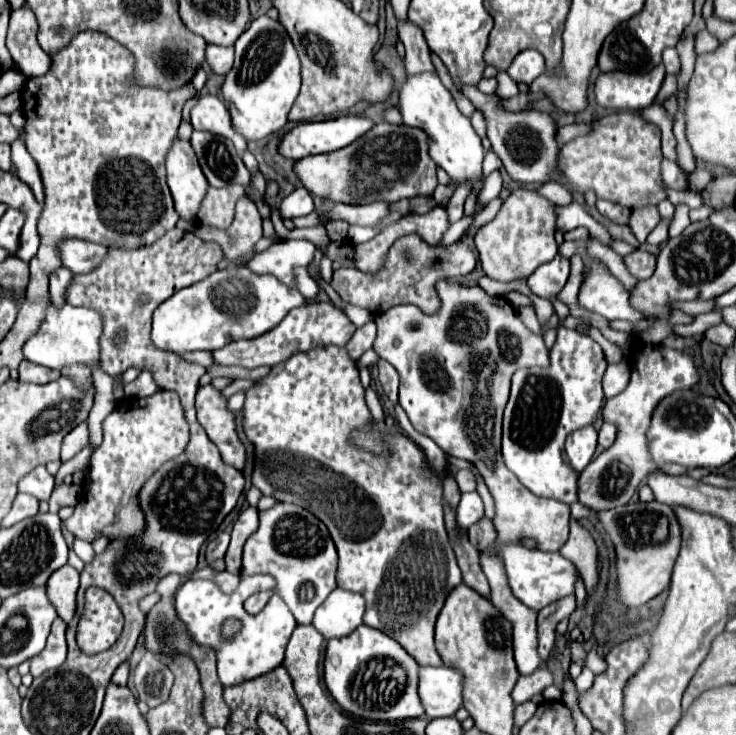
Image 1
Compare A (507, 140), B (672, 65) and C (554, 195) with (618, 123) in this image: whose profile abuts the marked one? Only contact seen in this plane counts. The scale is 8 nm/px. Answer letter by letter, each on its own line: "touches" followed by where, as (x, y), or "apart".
A: touches (556, 163)
B: apart
C: touches (563, 187)

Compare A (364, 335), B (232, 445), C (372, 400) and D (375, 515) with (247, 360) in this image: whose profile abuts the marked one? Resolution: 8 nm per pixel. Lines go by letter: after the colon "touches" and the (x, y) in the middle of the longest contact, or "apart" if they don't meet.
A: touches (350, 338)
B: apart
C: apart
D: touches (307, 350)

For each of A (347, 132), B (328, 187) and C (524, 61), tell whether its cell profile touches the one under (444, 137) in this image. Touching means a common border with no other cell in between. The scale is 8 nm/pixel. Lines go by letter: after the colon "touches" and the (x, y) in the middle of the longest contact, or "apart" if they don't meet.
A: apart
B: touches (427, 139)
C: apart

